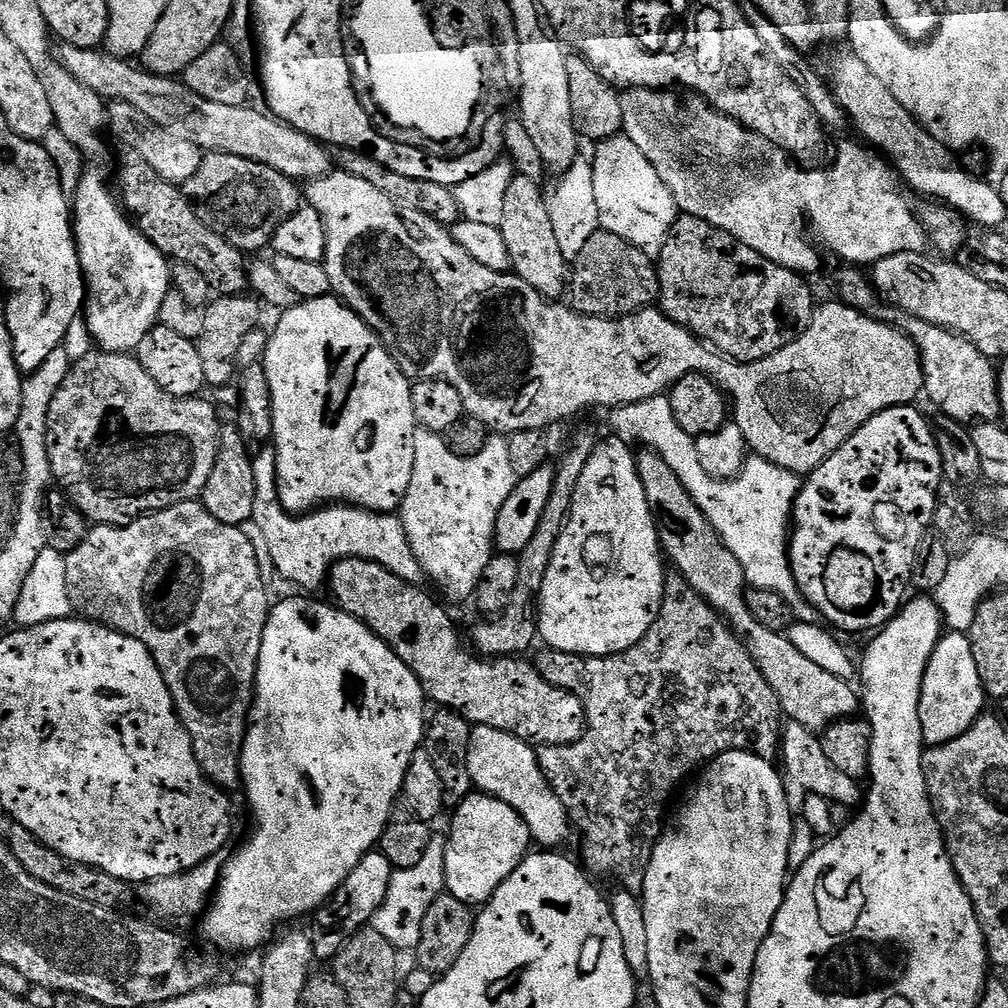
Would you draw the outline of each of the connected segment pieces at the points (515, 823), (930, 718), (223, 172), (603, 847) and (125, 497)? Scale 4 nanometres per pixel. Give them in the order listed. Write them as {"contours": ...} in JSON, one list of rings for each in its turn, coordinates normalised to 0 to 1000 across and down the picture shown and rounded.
{"contours":[[[[469,786],[453,799],[451,806],[448,821],[444,823],[441,882],[446,889],[454,891],[456,895],[462,895],[465,899],[478,899],[525,846],[529,834],[528,828],[521,813],[509,801],[483,787]]],[[[938,626],[921,654],[915,673],[911,696],[911,716],[915,716],[918,739],[938,738],[962,724],[977,705],[978,688],[974,673],[970,673],[970,657],[966,657],[963,630]]],[[[223,151],[205,152],[196,173],[182,184],[181,189],[190,199],[199,220],[243,252],[254,250],[257,246],[265,247],[276,224],[280,224],[288,212],[300,205],[300,187],[295,180],[289,179],[284,173],[276,173],[276,169],[268,169],[268,165],[260,165],[256,161],[248,161],[248,157],[236,157]]],[[[667,569],[659,577],[659,596],[655,599],[655,608],[651,616],[645,621],[645,625],[625,645],[614,647],[608,651],[570,651],[564,647],[555,647],[549,643],[541,642],[540,647],[530,651],[532,664],[538,669],[542,677],[554,681],[558,685],[567,687],[579,697],[579,707],[583,713],[583,721],[579,724],[579,730],[568,738],[558,740],[537,741],[534,749],[536,752],[536,763],[544,774],[544,779],[551,784],[558,800],[563,806],[563,813],[567,814],[568,822],[579,832],[579,853],[588,866],[596,865],[599,869],[608,869],[614,880],[620,885],[638,886],[639,868],[645,859],[645,851],[649,839],[655,833],[659,813],[659,797],[667,790],[667,785],[686,768],[689,767],[695,760],[701,759],[702,755],[709,754],[717,746],[747,746],[749,750],[757,754],[769,755],[774,741],[776,729],[776,707],[774,697],[764,685],[764,677],[756,671],[748,653],[740,645],[740,641],[730,632],[729,627],[722,622],[719,614],[714,608],[709,607],[700,596],[681,577],[674,569]]],[[[92,347],[89,351],[85,351],[85,355],[74,358],[68,364],[62,383],[58,383],[58,391],[54,391],[54,399],[50,399],[48,444],[55,479],[63,485],[77,507],[92,521],[125,520],[152,508],[172,504],[186,496],[201,493],[204,474],[208,474],[208,466],[212,466],[212,454],[216,450],[216,438],[220,424],[220,417],[214,414],[213,403],[202,396],[198,393],[165,391],[165,387],[161,387],[161,383],[157,383],[157,379],[153,379],[153,375],[149,375],[149,371],[145,371],[145,367],[141,367],[134,352]]]]}

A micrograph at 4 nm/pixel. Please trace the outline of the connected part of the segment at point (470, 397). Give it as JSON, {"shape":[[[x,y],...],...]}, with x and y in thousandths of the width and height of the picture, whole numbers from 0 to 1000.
{"shape":[[[330,169],[323,175],[318,175],[316,179],[309,180],[304,187],[305,205],[317,210],[319,220],[323,224],[323,252],[319,259],[323,272],[327,272],[327,284],[329,290],[336,297],[340,298],[345,305],[350,306],[358,315],[363,318],[369,326],[377,332],[377,337],[383,343],[385,350],[395,359],[399,371],[406,377],[441,377],[458,391],[460,408],[465,413],[474,415],[485,426],[496,431],[507,431],[514,427],[544,427],[547,421],[552,421],[555,417],[563,417],[566,413],[574,411],[578,405],[600,405],[606,407],[615,405],[618,401],[628,401],[637,399],[646,393],[654,393],[662,390],[667,382],[681,371],[686,369],[695,369],[702,373],[714,384],[714,388],[724,398],[724,409],[728,412],[728,419],[732,427],[736,427],[736,435],[749,451],[756,453],[760,458],[768,458],[768,462],[776,462],[776,466],[784,466],[791,472],[801,473],[803,468],[807,468],[819,454],[823,454],[843,434],[848,431],[853,424],[863,415],[867,415],[873,409],[878,409],[881,405],[892,405],[906,400],[905,397],[911,394],[917,387],[917,372],[913,362],[913,352],[911,351],[907,339],[899,330],[892,325],[878,321],[875,317],[868,317],[866,313],[859,310],[853,310],[850,306],[836,300],[829,302],[817,302],[809,307],[802,320],[802,324],[784,338],[776,347],[764,351],[755,357],[749,357],[743,361],[738,361],[734,357],[723,357],[721,353],[715,353],[713,349],[702,344],[697,337],[693,337],[688,329],[683,329],[677,323],[660,313],[654,305],[644,304],[637,306],[633,310],[627,310],[623,313],[614,315],[604,315],[601,313],[579,313],[572,310],[570,306],[560,300],[544,298],[530,284],[526,284],[517,274],[509,272],[507,269],[491,270],[478,260],[470,260],[458,244],[448,234],[447,229],[441,223],[436,222],[431,216],[419,212],[410,206],[399,204],[391,200],[375,185],[367,185],[360,177],[351,177],[348,173],[340,169]]]}

